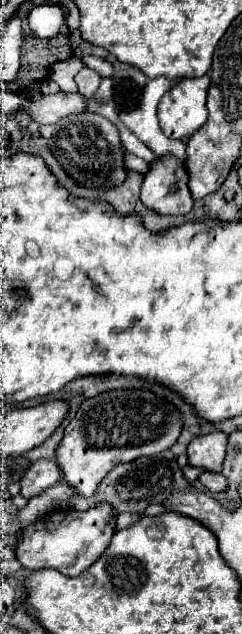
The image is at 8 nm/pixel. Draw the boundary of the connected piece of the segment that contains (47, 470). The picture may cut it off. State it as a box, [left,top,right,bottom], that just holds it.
[21,461,61,499]

